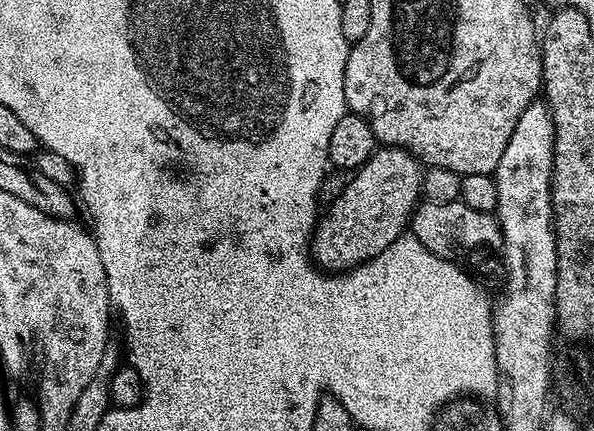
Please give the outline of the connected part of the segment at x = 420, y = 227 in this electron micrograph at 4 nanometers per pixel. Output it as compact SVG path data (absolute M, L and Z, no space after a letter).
M424 200L416 205L411 215L409 233L422 245L429 247L429 251L433 251L438 260L454 261L475 275L493 272L501 261L503 232L499 218L490 213L473 211L473 207L465 207L465 203L460 200L453 203Z

